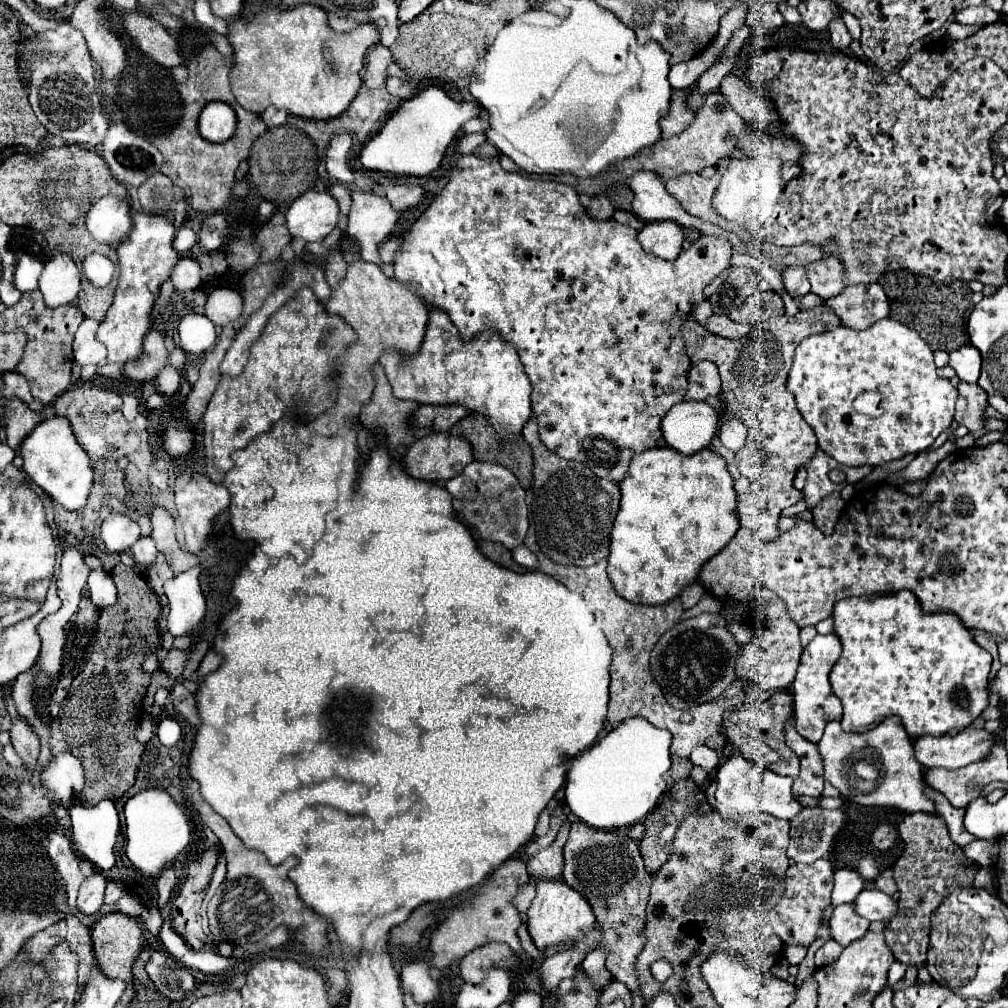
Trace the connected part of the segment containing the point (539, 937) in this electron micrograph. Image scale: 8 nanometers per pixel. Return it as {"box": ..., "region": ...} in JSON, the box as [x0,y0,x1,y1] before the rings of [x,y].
{"box":[528,878,596,950],"region":[[[538,878],[536,880],[536,898],[532,900],[528,912],[528,932],[538,946],[538,950],[544,950],[546,946],[560,944],[564,940],[576,940],[584,930],[590,930],[596,922],[592,906],[586,902],[582,894],[576,894],[574,888],[568,888],[568,884],[562,878]]]}

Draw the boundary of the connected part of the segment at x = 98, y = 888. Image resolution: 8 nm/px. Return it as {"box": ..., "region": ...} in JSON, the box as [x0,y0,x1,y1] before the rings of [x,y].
{"box":[78,874,106,914],"region":[[[102,874],[88,876],[80,890],[78,890],[78,910],[84,914],[94,914],[100,910],[104,902],[104,890],[106,890],[106,878]]]}

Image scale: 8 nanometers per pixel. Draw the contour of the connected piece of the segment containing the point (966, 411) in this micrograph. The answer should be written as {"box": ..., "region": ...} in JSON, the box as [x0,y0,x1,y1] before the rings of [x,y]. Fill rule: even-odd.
{"box":[954,384,986,430],"region":[[[958,384],[958,404],[954,420],[964,424],[968,430],[980,430],[984,424],[984,406],[986,406],[986,392],[978,384]]]}

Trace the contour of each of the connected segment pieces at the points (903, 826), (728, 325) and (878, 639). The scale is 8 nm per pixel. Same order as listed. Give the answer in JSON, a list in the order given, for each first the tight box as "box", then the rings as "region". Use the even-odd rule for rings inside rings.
[{"box":[884,812,976,968],"region":[[[928,812],[906,814],[898,826],[900,838],[904,840],[904,852],[894,864],[894,878],[900,890],[900,914],[894,922],[886,924],[884,936],[894,958],[902,964],[916,964],[918,968],[926,962],[930,918],[940,902],[956,888],[970,888],[976,874],[976,864],[968,860],[960,846],[956,846],[942,818]]]},{"box":[702,314,748,338],"region":[[[712,314],[706,324],[702,324],[708,332],[712,334],[718,334],[718,336],[724,336],[724,338],[740,338],[744,334],[748,334],[748,324],[736,324],[732,322],[728,316],[720,316],[720,314]]]},{"box":[830,590,992,738],"region":[[[898,590],[886,596],[844,598],[844,602],[836,602],[832,618],[834,632],[842,642],[842,656],[832,668],[830,684],[844,706],[844,730],[858,732],[888,716],[900,716],[912,738],[926,734],[940,736],[948,734],[950,730],[968,728],[988,706],[986,686],[992,656],[988,650],[980,648],[974,642],[970,630],[960,624],[960,618],[956,614],[928,614],[920,608],[920,602],[916,600],[916,596],[912,596],[912,592]]]}]

